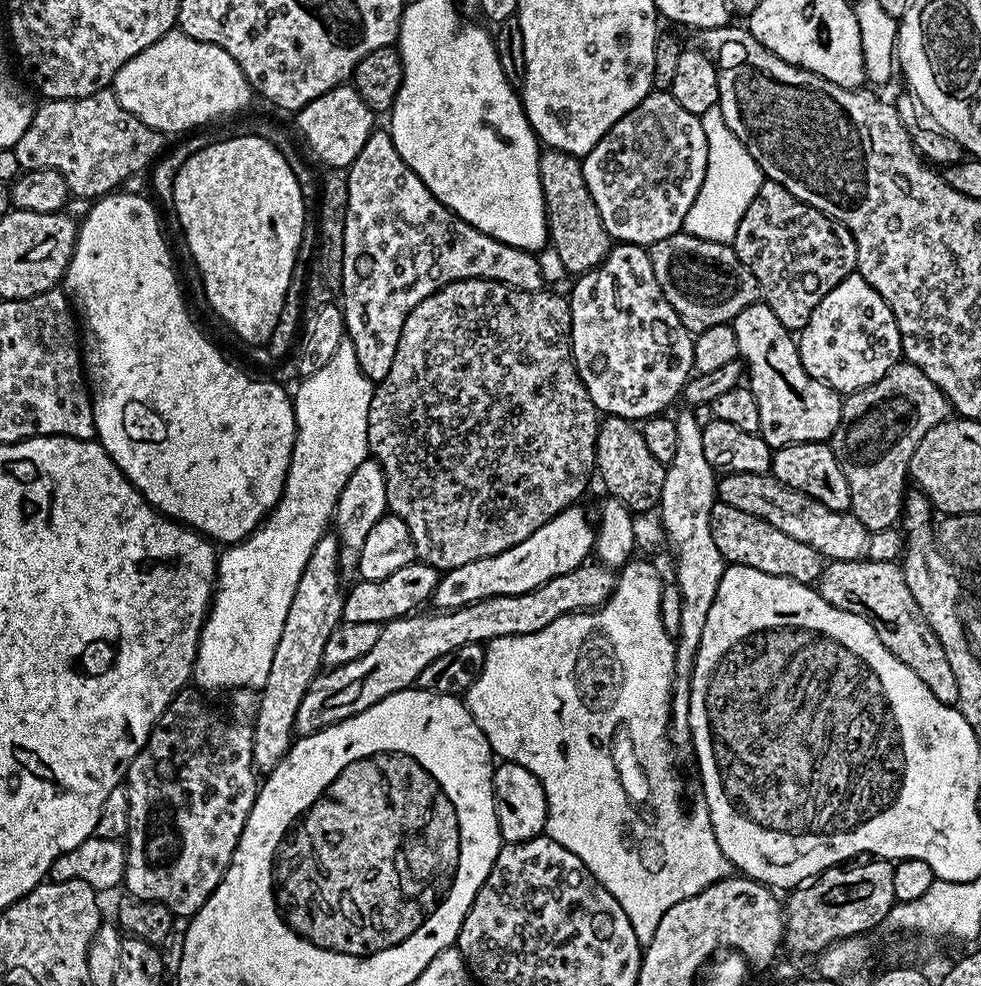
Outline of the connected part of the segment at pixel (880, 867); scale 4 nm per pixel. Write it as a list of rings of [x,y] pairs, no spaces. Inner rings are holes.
[[[868,858],[851,866],[828,868],[811,882],[791,889],[787,896],[782,904],[783,947],[789,948],[796,956],[809,958],[819,956],[839,940],[871,933],[871,928],[887,921],[893,904],[897,903],[894,870],[892,864],[883,858]],[[852,866],[853,868],[848,868]]]

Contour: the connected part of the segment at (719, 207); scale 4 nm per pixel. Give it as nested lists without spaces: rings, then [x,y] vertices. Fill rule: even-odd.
[[[719,107],[706,110],[700,121],[702,130],[706,130],[708,147],[706,178],[702,182],[702,190],[698,190],[698,198],[694,198],[694,206],[690,206],[686,214],[683,231],[719,244],[732,242],[735,241],[736,231],[742,222],[742,214],[746,214],[750,202],[754,202],[754,198],[760,193],[760,186],[766,177],[760,170],[760,164],[754,162],[750,150],[746,150],[734,130],[726,126],[726,118],[722,118]]]

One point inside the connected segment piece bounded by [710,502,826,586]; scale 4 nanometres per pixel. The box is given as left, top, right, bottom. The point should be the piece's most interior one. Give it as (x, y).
(742, 539)

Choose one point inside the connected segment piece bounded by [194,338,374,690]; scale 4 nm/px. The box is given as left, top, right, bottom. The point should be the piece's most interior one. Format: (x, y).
(255, 579)

